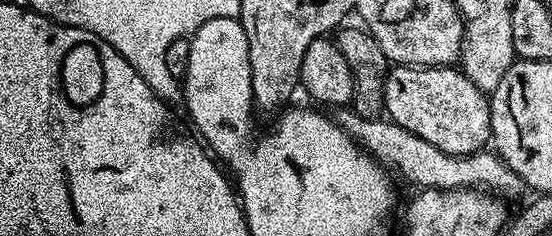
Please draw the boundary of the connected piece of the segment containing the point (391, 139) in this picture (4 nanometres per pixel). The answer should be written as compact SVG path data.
M352 110L338 112L341 113L336 113L337 125L357 145L365 149L382 168L417 184L418 189L476 188L478 192L488 192L490 196L504 198L506 201L513 200L520 192L526 191L526 186L519 178L519 174L515 174L511 166L504 164L496 151L482 150L470 156L443 154L439 146L431 146L431 142L423 142L423 138L403 130L403 126L393 123L388 118L372 120L371 118L359 118L359 114L355 114Z

